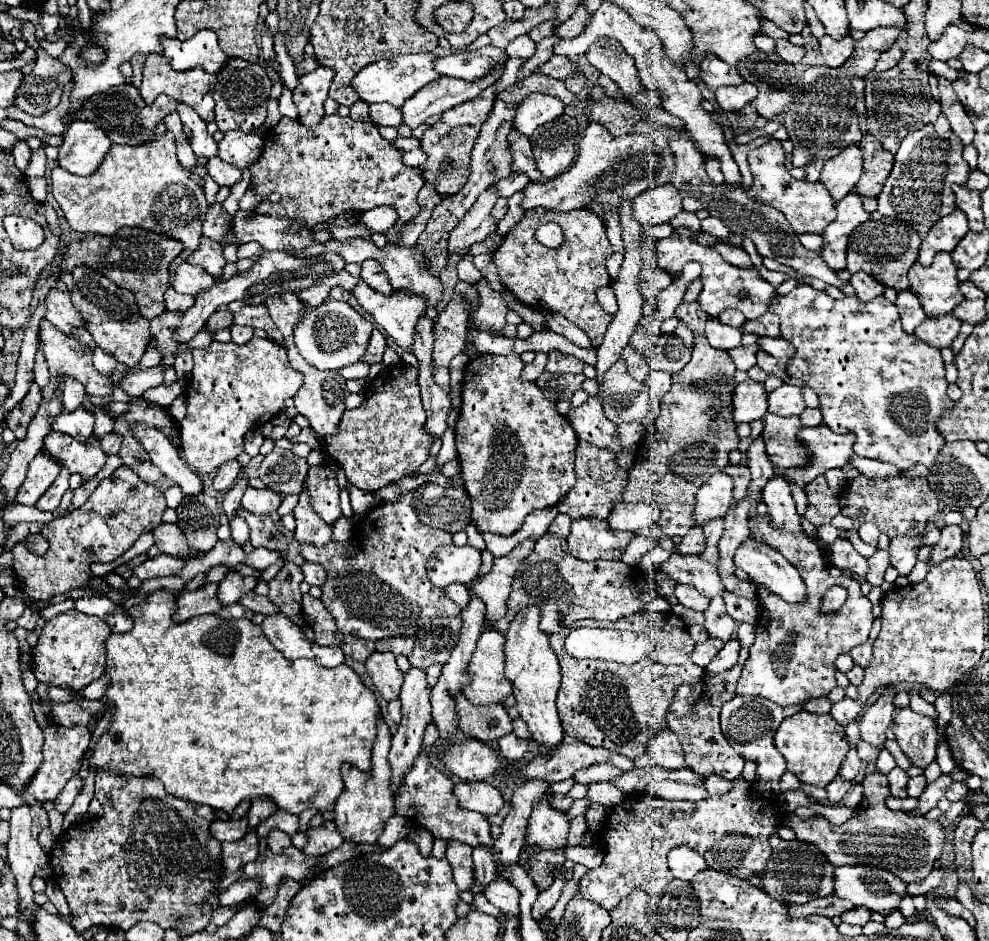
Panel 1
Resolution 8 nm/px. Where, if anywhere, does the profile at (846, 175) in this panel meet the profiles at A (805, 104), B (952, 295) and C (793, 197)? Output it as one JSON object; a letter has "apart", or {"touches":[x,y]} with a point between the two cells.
{"A":{"touches":[840,152]},"B":"apart","C":{"touches":[826,191]}}

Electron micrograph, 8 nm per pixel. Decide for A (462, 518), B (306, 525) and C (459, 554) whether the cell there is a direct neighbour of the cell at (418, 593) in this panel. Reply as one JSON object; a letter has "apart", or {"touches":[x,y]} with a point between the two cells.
{"A":{"touches":[421,520]},"B":{"touches":[316,545]},"C":{"touches":[426,569]}}

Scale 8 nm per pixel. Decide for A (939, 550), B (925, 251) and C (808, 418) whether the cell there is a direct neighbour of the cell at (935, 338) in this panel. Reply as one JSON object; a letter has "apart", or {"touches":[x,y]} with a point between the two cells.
{"A":"apart","B":"apart","C":"apart"}

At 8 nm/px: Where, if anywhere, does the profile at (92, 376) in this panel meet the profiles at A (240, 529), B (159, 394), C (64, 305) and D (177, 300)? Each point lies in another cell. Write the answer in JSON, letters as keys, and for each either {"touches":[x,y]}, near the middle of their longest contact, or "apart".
{"A":"apart","B":"apart","C":{"touches":[61,330]},"D":"apart"}

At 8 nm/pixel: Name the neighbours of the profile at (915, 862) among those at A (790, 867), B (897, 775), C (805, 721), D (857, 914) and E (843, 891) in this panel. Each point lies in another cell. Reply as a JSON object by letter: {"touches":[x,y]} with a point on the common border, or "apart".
{"A":{"touches":[818,848]},"B":{"touches":[888,785]},"C":"apart","D":"apart","E":{"touches":[877,867]}}

